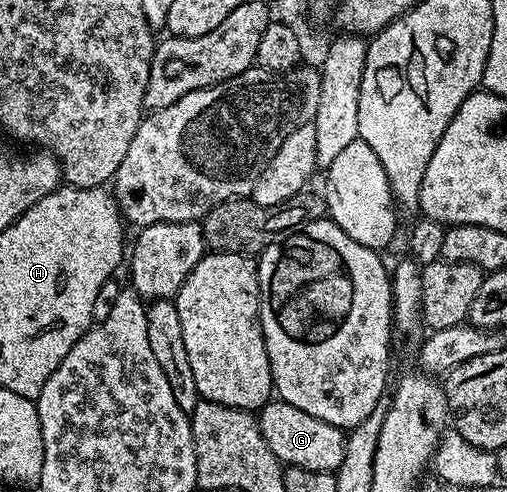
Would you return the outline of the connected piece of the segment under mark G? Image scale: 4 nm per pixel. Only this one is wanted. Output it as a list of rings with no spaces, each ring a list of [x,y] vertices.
[[[278,399],[268,401],[258,410],[257,420],[265,443],[269,443],[269,451],[273,451],[284,466],[296,465],[322,473],[335,473],[341,467],[347,446],[344,430]]]

